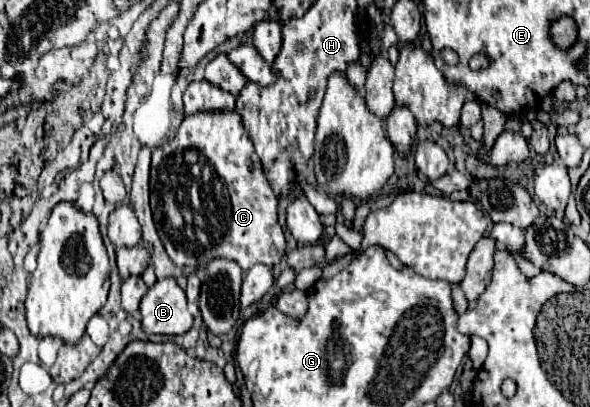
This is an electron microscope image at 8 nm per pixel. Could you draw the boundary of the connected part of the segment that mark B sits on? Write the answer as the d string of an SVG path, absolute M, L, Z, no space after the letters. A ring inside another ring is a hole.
M175 278L157 280L141 300L143 330L147 334L185 334L193 326L185 292Z

